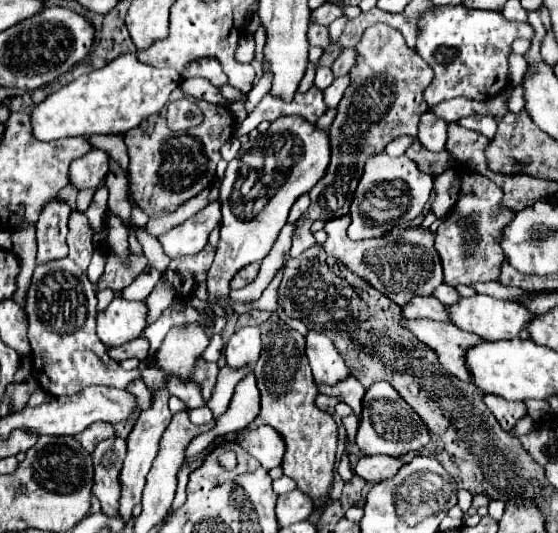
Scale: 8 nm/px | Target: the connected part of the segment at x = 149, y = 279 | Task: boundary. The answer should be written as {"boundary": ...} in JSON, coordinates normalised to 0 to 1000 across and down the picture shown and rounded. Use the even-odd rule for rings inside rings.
{"boundary":[[[265,501],[237,527],[237,535],[229,535],[219,546],[219,557],[237,561],[237,565],[262,565],[262,557],[272,550],[283,527],[287,527],[287,508],[276,501]]]}

